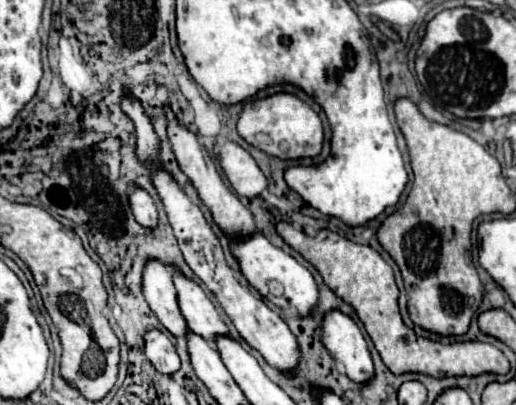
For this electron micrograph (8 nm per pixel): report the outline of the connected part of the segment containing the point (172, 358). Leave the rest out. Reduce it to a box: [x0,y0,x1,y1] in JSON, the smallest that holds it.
[143,329,179,375]

